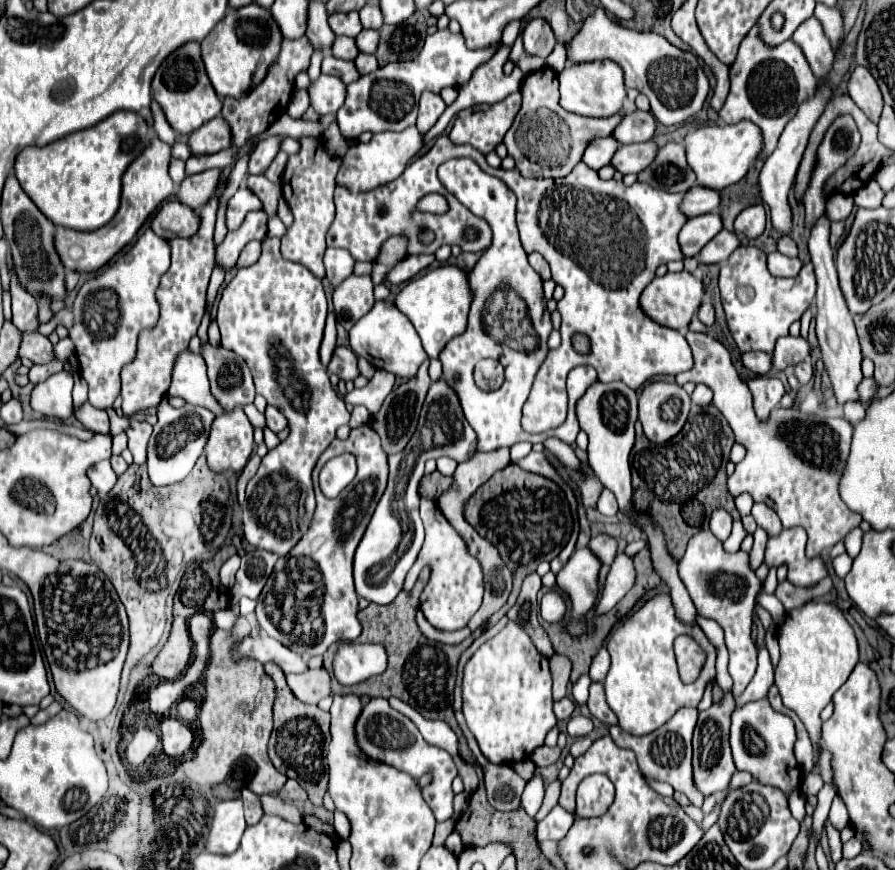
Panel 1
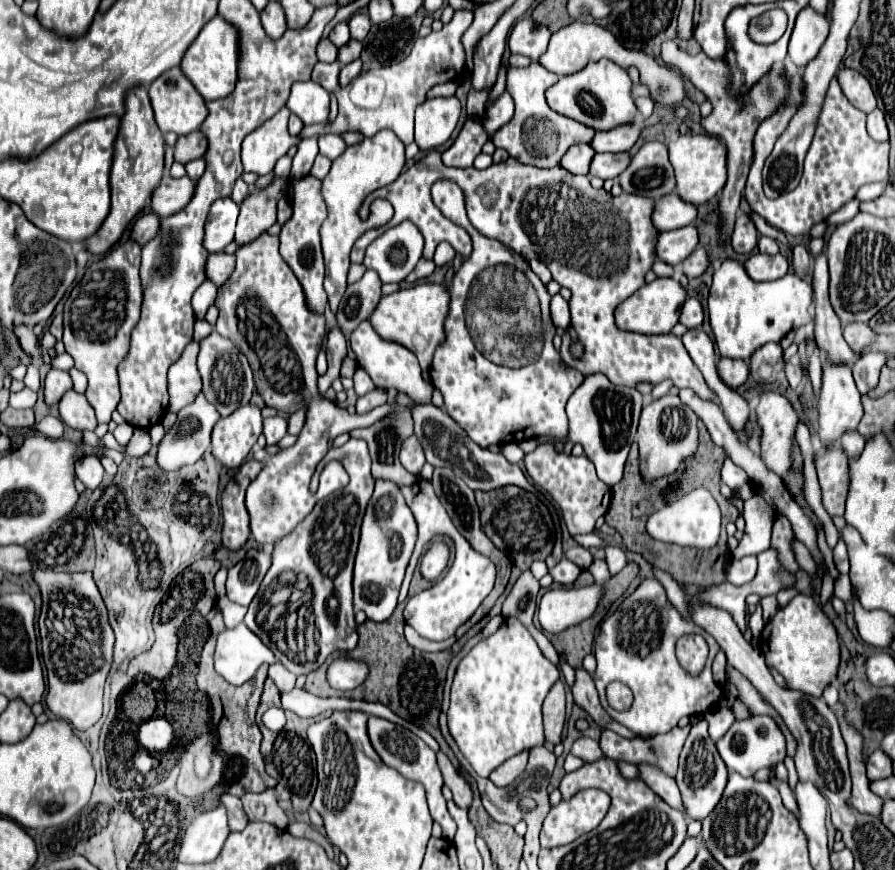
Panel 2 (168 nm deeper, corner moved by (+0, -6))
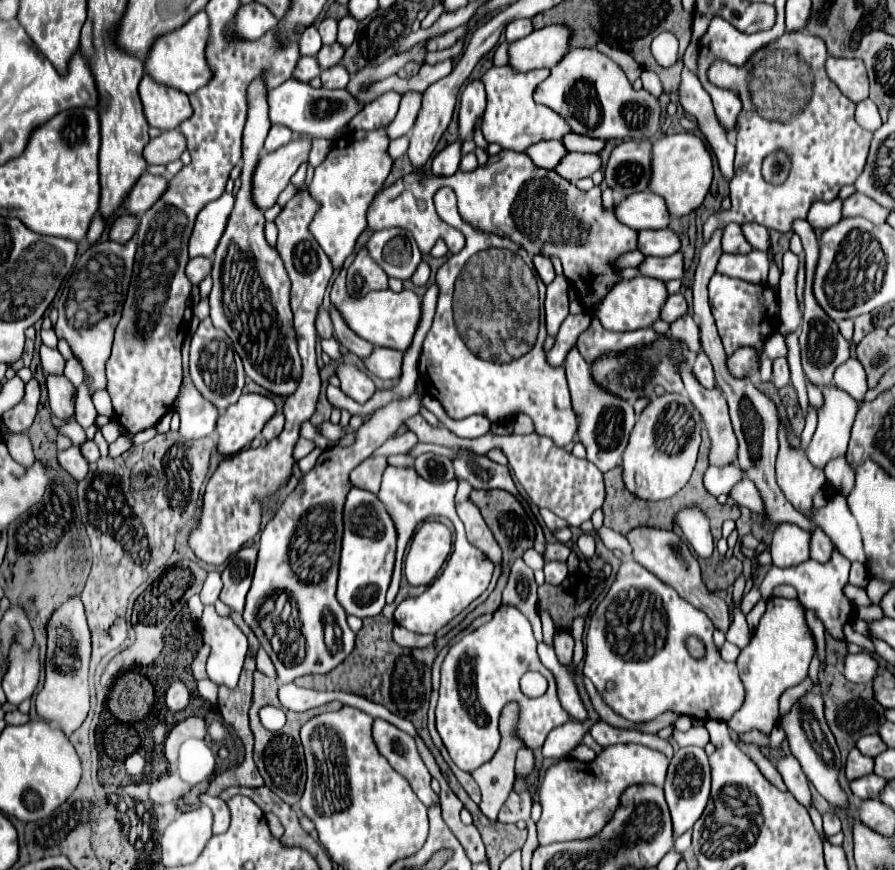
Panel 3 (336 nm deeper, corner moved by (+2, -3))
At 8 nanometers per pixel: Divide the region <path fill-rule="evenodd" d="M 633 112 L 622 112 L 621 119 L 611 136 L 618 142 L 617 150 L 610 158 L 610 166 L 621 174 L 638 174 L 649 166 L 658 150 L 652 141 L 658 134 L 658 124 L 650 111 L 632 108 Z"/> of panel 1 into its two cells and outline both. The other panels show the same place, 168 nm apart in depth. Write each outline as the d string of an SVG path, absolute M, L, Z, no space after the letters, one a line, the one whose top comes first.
M632 108L633 112L622 112L621 119L614 127L611 136L618 145L642 143L652 140L658 134L658 124L650 111Z
M652 140L642 143L618 145L610 158L610 166L621 174L638 174L649 166L658 150L657 144Z

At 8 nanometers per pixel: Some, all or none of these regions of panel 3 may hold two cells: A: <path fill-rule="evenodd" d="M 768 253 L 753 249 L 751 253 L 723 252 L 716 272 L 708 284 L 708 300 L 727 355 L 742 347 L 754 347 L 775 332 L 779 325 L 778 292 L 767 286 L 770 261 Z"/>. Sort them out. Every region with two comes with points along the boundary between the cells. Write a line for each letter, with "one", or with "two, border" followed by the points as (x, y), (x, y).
A: two, border (716, 272), (741, 279), (765, 285)

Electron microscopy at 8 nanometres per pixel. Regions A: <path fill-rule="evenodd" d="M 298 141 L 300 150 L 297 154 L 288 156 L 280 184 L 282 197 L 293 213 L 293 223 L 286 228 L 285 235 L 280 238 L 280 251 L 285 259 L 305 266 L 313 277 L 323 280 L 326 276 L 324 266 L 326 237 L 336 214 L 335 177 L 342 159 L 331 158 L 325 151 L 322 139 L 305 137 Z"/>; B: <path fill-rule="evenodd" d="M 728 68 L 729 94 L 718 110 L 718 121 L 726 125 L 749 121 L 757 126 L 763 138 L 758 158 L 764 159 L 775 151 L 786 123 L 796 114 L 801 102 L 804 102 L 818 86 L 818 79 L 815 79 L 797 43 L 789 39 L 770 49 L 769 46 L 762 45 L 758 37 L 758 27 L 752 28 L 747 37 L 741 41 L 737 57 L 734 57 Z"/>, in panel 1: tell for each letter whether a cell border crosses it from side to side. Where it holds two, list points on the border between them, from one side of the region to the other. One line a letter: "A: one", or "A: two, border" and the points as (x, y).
A: one
B: one

